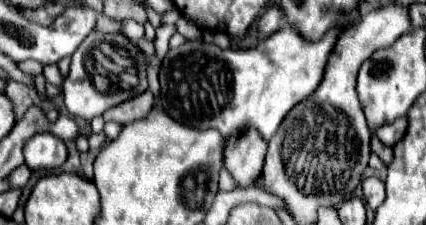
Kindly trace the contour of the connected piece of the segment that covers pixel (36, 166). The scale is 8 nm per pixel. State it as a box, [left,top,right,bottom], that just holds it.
[23,132,67,170]

